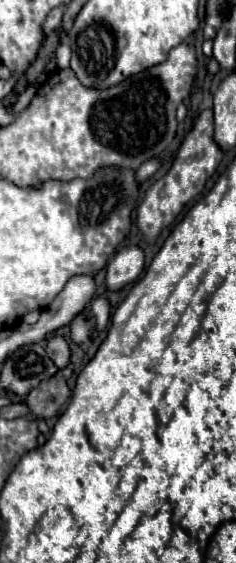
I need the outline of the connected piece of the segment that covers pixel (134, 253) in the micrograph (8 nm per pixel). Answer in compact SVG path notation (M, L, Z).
M138 246L122 248L106 266L106 288L110 292L122 290L124 286L138 280L144 270L144 254Z

